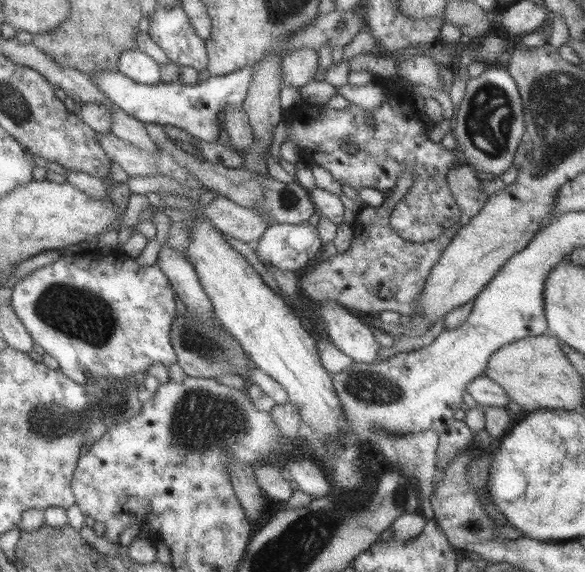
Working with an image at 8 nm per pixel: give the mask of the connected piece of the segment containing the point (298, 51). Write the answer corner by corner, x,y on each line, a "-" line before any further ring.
295,48
282,56
279,66
279,86
300,89
313,80
317,71
317,51
309,48

